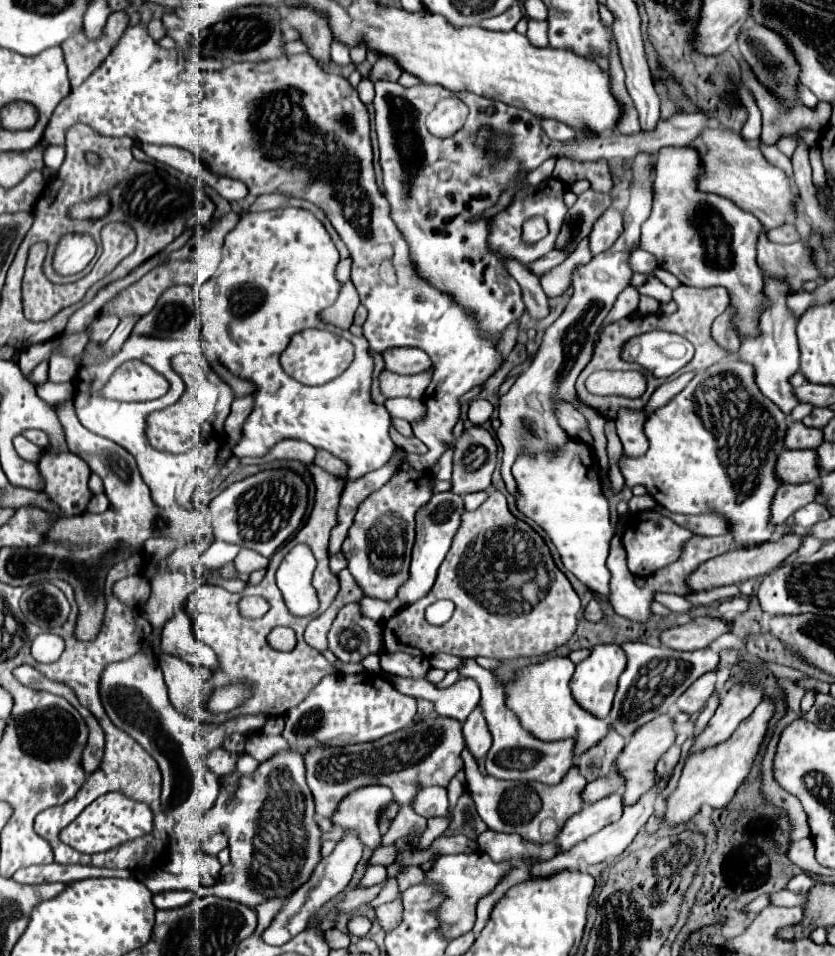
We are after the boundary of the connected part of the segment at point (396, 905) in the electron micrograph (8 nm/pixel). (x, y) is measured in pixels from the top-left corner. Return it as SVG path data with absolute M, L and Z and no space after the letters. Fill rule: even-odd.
M394 900L388 904L382 904L376 908L376 916L380 920L380 926L390 932L392 928L396 928L400 924L400 916L402 916L402 902Z

